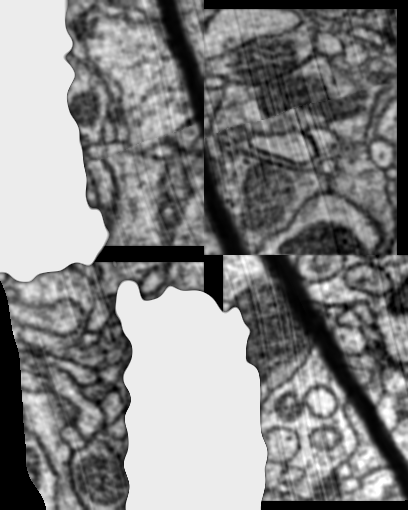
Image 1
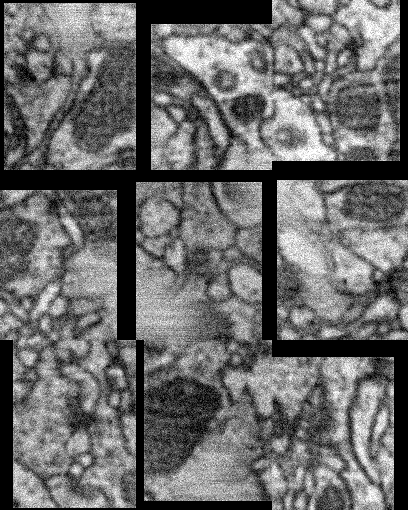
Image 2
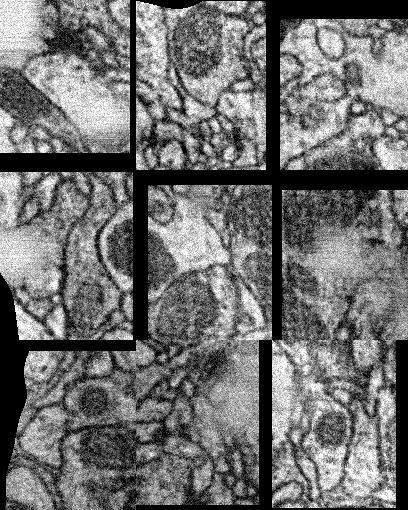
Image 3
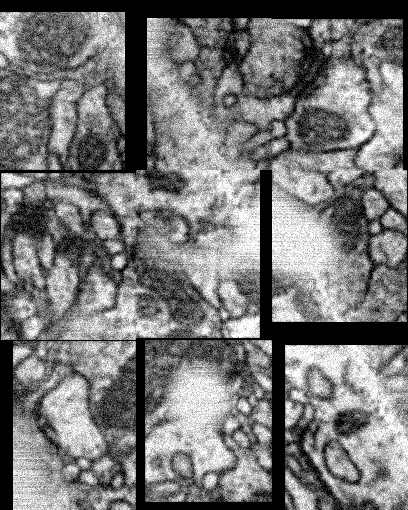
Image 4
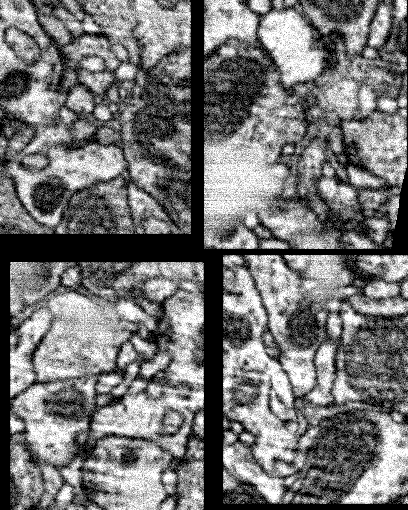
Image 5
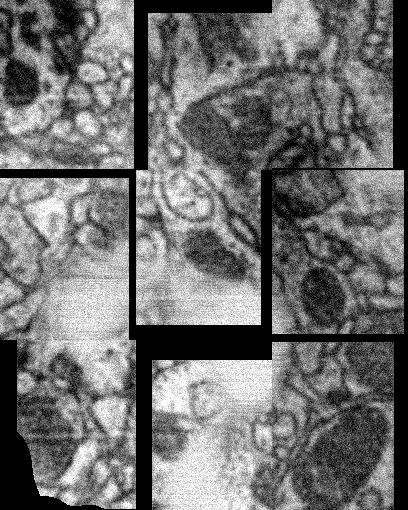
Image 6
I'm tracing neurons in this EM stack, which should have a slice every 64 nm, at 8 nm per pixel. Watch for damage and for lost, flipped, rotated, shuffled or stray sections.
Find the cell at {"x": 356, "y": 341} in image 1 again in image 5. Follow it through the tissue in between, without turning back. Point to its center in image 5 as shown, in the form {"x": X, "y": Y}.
{"x": 80, "y": 100}

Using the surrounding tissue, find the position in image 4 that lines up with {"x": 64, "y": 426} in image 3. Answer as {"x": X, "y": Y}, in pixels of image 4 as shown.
{"x": 372, "y": 146}

